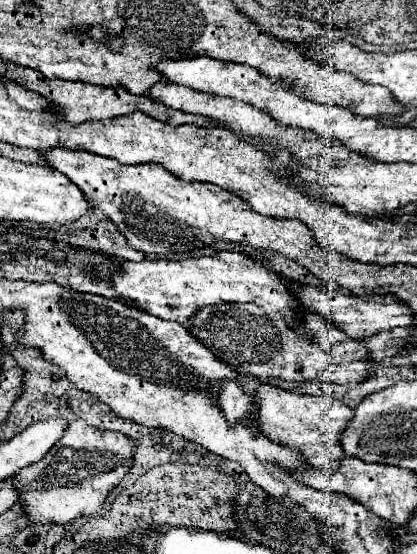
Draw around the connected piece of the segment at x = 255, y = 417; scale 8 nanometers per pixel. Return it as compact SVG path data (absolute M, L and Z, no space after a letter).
M240 375L246 391L240 389L240 383L228 381L220 391L220 407L226 413L230 423L248 423L258 427L268 439L276 443L284 443L290 447L298 447L302 457L312 463L312 467L324 471L336 471L340 467L340 459L346 457L340 447L342 431L348 427L354 411L338 399L330 397L314 397L314 395L296 395L290 391L282 391L274 385L260 383L254 377Z

